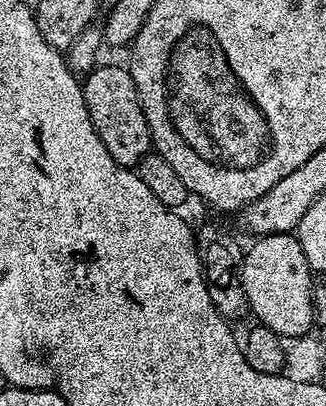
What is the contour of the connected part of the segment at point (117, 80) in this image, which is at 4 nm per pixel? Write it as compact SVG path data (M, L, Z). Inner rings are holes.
M99 64L85 74L81 87L94 130L96 135L100 135L104 147L108 147L108 155L112 155L112 159L116 159L116 163L121 165L137 166L138 162L151 152L152 142L148 119L142 110L136 83L129 68Z

